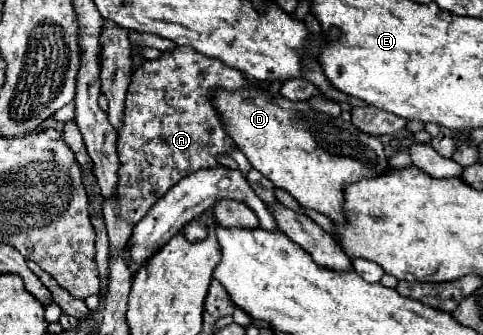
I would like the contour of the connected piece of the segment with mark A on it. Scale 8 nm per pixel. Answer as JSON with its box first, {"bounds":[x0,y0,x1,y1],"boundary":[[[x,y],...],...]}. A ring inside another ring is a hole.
{"bounds":[104,48,252,254],"boundary":[[[174,48],[170,52],[164,52],[158,60],[150,60],[142,64],[134,74],[132,82],[128,86],[126,94],[126,110],[124,110],[124,122],[118,130],[118,158],[120,158],[120,170],[118,170],[118,200],[108,202],[104,200],[104,224],[110,238],[110,254],[120,252],[130,234],[132,226],[140,222],[148,210],[164,196],[176,182],[186,178],[192,172],[198,172],[202,168],[216,168],[218,156],[230,154],[236,144],[224,130],[222,116],[218,116],[218,110],[214,108],[214,92],[216,90],[244,90],[252,88],[252,82],[242,76],[242,72],[236,72],[234,68],[228,68],[226,64],[220,64],[220,60],[212,60],[208,56],[200,56],[194,48]]]}

